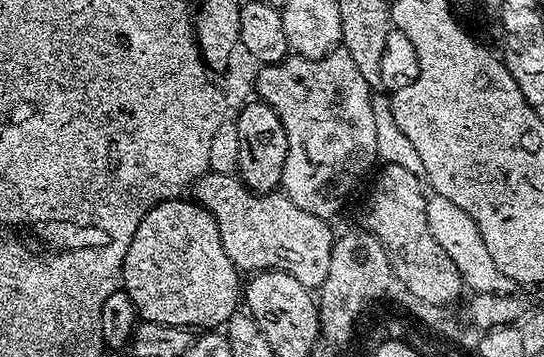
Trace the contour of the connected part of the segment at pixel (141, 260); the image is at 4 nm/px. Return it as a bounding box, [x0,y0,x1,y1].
[122,198,244,330]

